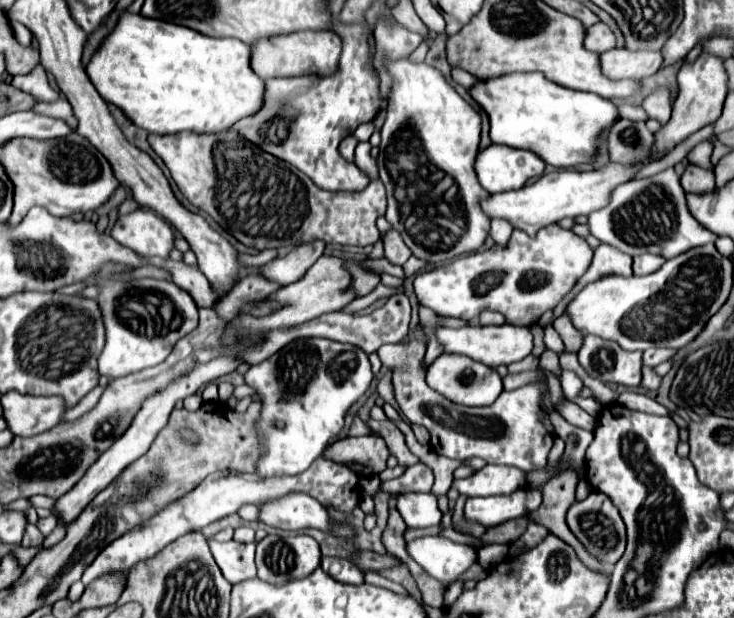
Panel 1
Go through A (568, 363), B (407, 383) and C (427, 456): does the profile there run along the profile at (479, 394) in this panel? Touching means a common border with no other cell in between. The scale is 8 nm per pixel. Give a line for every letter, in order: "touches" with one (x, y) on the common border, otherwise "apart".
A: apart
B: touches (452, 400)
C: apart

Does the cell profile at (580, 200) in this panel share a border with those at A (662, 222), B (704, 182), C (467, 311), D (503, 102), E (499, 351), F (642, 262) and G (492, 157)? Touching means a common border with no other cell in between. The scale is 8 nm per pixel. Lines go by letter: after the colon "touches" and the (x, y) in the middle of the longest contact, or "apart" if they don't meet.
A: touches (610, 196)
B: apart
C: touches (536, 231)
D: touches (565, 167)
E: apart
F: apart
G: touches (521, 186)

